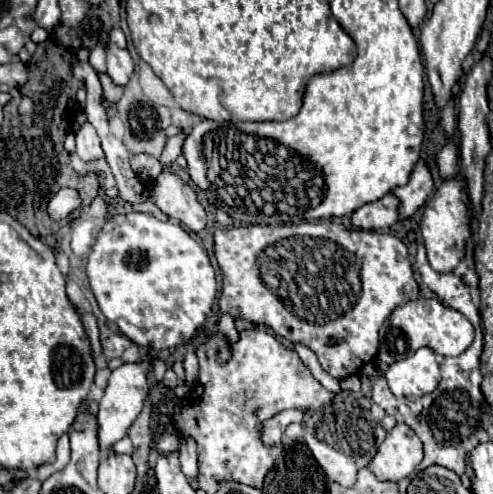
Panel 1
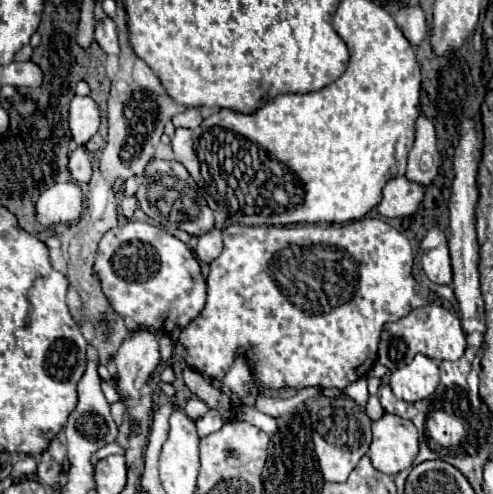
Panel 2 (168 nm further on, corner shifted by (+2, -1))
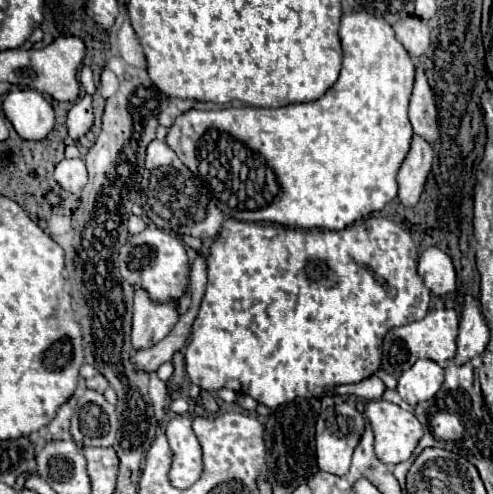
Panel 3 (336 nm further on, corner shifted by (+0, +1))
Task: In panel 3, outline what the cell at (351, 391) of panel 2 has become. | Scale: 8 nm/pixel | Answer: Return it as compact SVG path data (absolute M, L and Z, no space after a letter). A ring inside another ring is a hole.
M383 399L369 401L365 405L365 417L375 435L375 455L385 465L407 461L423 437L423 427L417 417L395 403Z

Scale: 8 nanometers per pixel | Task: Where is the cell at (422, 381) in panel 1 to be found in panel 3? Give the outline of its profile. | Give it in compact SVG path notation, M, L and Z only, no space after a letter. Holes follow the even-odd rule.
M417 359L407 371L401 373L397 393L409 405L431 399L443 383L443 369L431 359Z

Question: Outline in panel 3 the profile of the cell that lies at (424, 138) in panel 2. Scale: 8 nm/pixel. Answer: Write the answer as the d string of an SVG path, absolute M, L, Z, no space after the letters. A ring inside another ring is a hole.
M417 69L417 75L415 75L413 97L409 103L409 121L411 121L415 135L427 139L427 143L431 143L431 145L437 141L437 137L439 137L437 107L435 107L433 91L421 69Z

